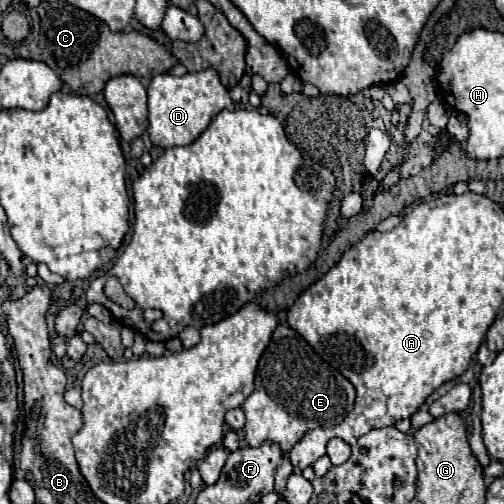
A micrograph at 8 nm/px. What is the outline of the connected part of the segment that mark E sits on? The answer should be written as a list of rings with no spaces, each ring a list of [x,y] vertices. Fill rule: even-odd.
[[[279,325],[259,359],[255,375],[255,391],[245,399],[243,411],[247,415],[245,441],[251,447],[259,447],[265,441],[273,441],[281,447],[281,463],[275,475],[275,491],[285,489],[291,475],[291,463],[285,457],[293,445],[313,429],[327,429],[339,425],[355,405],[355,387],[337,369],[331,369],[289,325]]]

